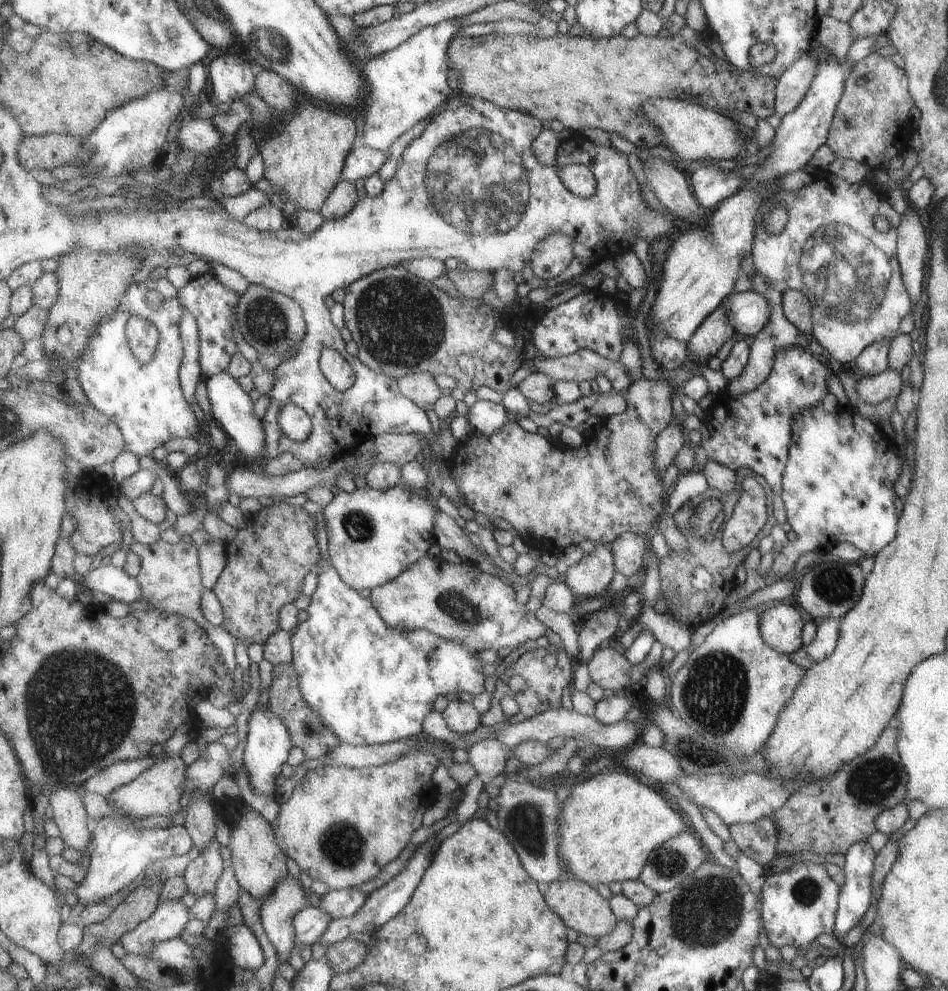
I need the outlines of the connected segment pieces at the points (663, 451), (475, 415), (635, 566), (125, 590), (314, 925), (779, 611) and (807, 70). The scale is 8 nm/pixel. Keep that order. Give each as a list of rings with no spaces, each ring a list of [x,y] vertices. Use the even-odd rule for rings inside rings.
[[[679,421],[669,423],[669,426],[659,433],[656,438],[656,452],[652,458],[658,474],[665,472],[675,453],[685,442],[687,442],[685,431]]]
[[[488,400],[476,401],[467,413],[469,422],[477,432],[490,437],[501,430],[510,420],[508,410],[503,404]]]
[[[621,533],[609,544],[613,555],[614,572],[625,578],[635,574],[641,568],[641,556],[645,553],[645,540],[641,535]]]
[[[101,564],[78,580],[92,592],[101,591],[117,601],[131,603],[142,598],[142,586],[138,577],[129,574],[124,568],[111,564]]]
[[[307,907],[294,918],[296,940],[298,944],[315,944],[324,936],[329,923],[333,920],[330,914],[317,907]]]
[[[780,602],[761,614],[760,635],[773,650],[791,654],[801,648],[801,616],[793,605]]]
[[[809,54],[800,56],[791,66],[788,66],[776,80],[775,114],[782,118],[790,113],[803,100],[815,76],[817,63],[811,60]]]

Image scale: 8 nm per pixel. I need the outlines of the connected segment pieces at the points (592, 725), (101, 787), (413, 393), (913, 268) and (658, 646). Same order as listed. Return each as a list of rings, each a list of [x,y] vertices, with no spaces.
[[[559,707],[549,709],[544,713],[535,715],[529,720],[524,720],[522,723],[514,723],[507,725],[502,731],[499,731],[494,738],[504,742],[510,749],[525,741],[540,740],[546,743],[548,740],[553,740],[555,736],[580,740],[582,744],[597,745],[601,749],[609,748],[609,750],[625,750],[633,744],[635,738],[635,730],[637,724],[635,722],[620,721],[611,723],[610,725],[603,724],[594,714],[581,714],[574,708],[567,709]]]
[[[152,759],[124,760],[107,769],[99,771],[83,784],[86,792],[95,792],[107,798],[117,787],[129,784],[135,780],[145,769],[152,765]]]
[[[413,373],[399,380],[401,392],[423,410],[434,410],[443,396],[441,387],[431,373]]]
[[[907,205],[906,210],[900,214],[900,224],[897,225],[897,258],[900,259],[901,278],[914,307],[921,296],[925,256],[929,247],[919,215]]]
[[[655,639],[651,643],[645,658],[639,664],[633,666],[626,661],[626,658],[622,653],[616,651],[607,643],[597,650],[597,652],[594,654],[594,657],[588,664],[590,678],[599,686],[602,686],[607,692],[621,690],[621,688],[626,691],[632,690],[635,692],[641,684],[639,681],[640,677],[645,676],[645,674],[647,674],[647,672],[649,672],[653,666],[658,665],[657,662],[660,659],[662,648],[663,645]]]

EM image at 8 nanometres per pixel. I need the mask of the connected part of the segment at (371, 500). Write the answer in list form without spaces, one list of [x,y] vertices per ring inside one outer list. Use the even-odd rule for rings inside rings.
[[[399,483],[387,490],[377,490],[367,485],[352,493],[339,492],[323,509],[325,530],[329,540],[331,562],[341,578],[355,590],[373,590],[399,577],[429,552],[436,542],[437,502],[427,493],[419,494],[406,484]]]

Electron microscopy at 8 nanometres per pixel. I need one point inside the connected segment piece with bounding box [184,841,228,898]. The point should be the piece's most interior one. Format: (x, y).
(202, 875)

